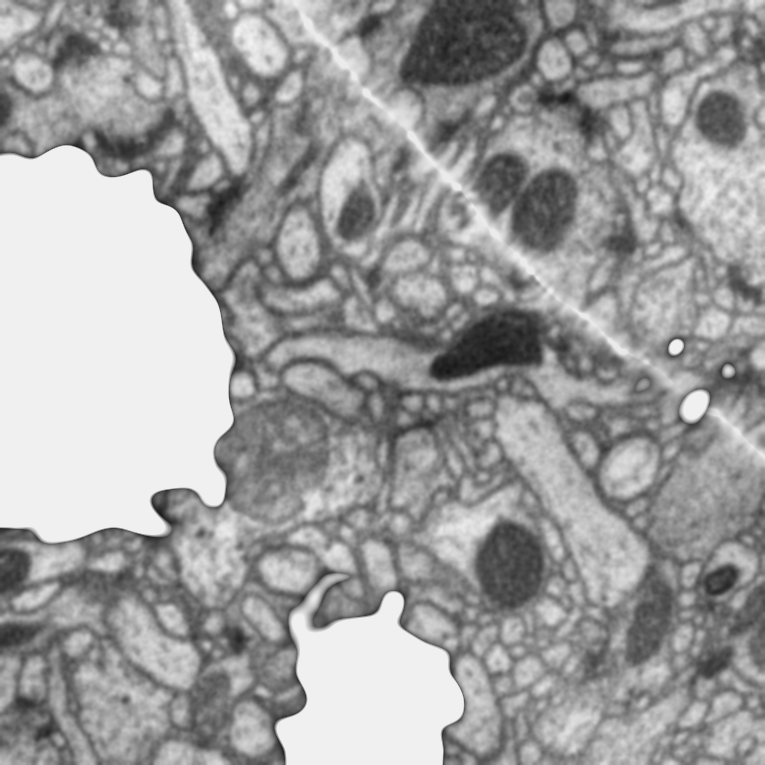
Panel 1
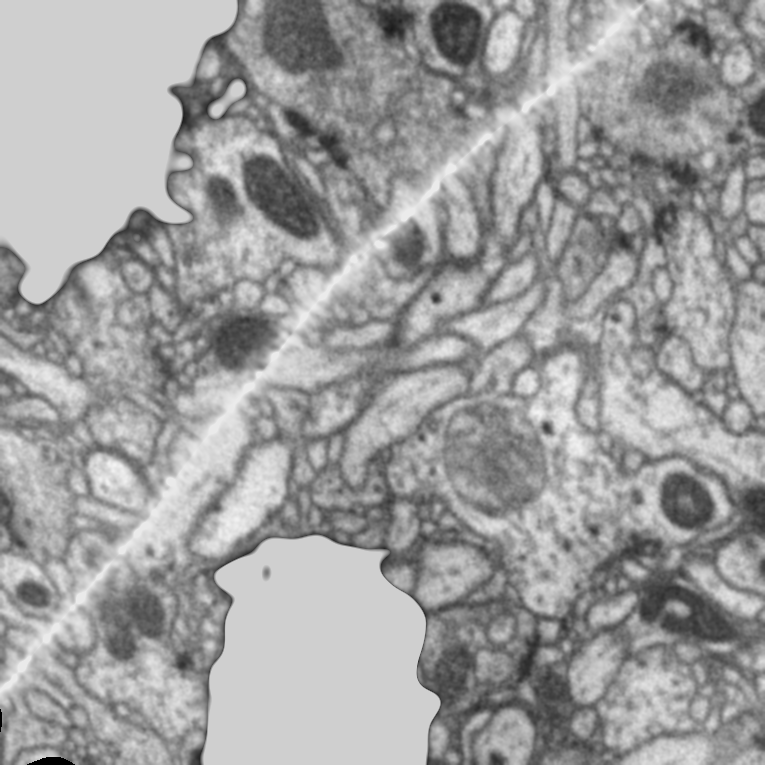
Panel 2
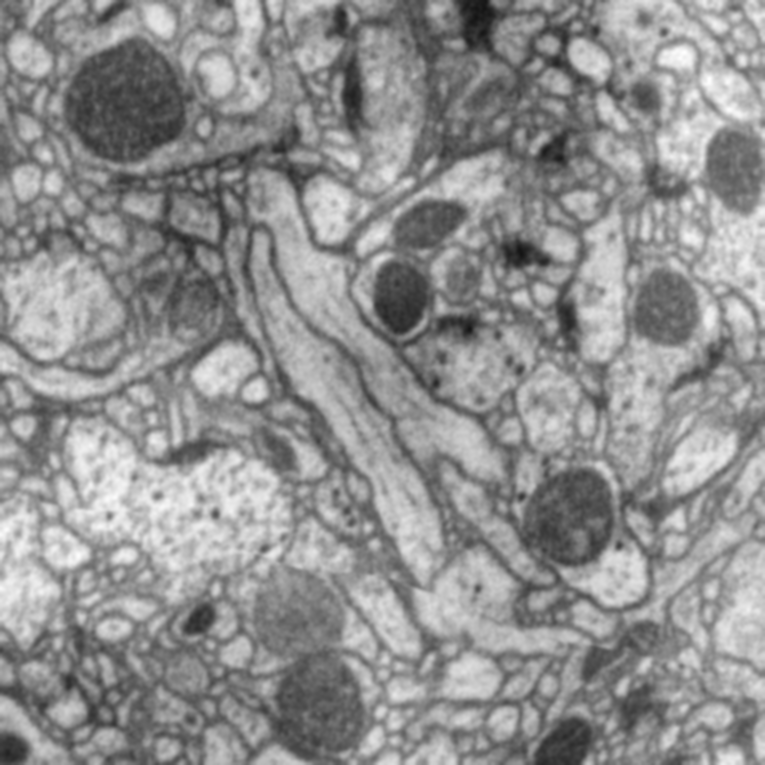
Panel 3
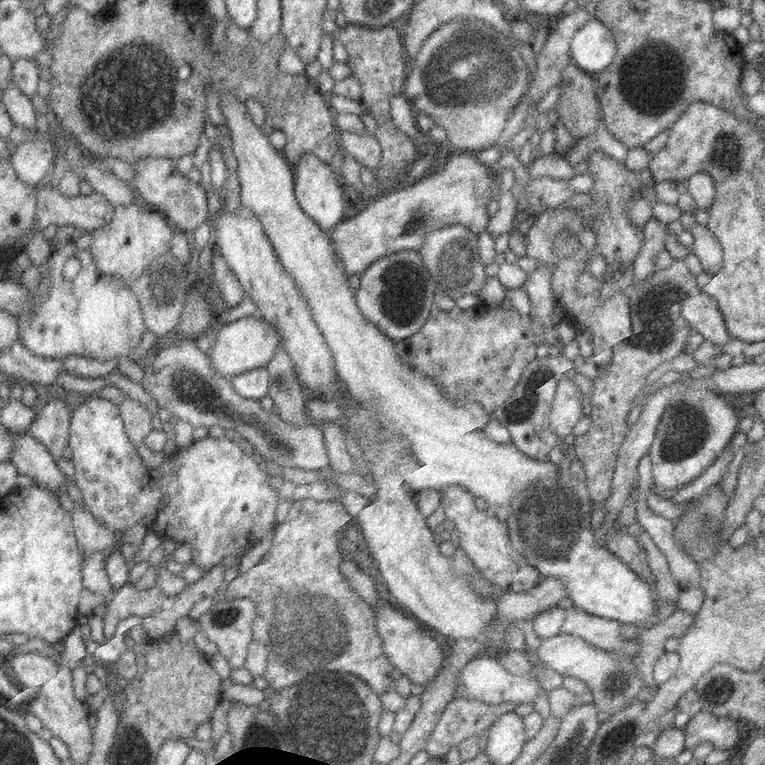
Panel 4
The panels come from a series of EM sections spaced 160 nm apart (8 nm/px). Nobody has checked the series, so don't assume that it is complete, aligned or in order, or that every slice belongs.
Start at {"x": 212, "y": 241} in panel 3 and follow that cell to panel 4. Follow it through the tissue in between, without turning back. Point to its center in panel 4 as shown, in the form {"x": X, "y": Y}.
{"x": 165, "y": 187}

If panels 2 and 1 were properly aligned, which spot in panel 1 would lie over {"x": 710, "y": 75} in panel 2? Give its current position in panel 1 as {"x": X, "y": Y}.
{"x": 55, "y": 76}

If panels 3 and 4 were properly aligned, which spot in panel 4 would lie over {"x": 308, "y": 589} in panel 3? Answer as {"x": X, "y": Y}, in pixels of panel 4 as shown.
{"x": 308, "y": 598}

